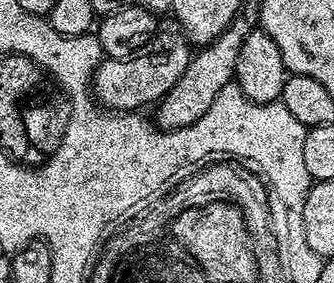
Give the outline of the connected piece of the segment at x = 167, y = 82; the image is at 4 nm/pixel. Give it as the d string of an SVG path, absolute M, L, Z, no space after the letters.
M163 29L145 50L133 58L106 58L94 71L92 93L107 110L138 112L142 106L153 107L184 76L192 57L192 46L181 29Z

